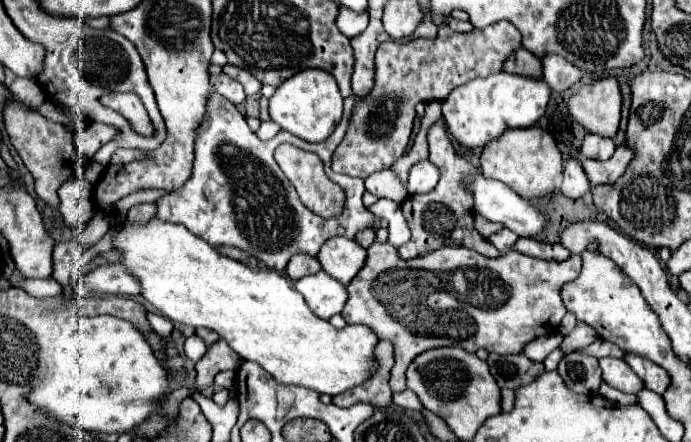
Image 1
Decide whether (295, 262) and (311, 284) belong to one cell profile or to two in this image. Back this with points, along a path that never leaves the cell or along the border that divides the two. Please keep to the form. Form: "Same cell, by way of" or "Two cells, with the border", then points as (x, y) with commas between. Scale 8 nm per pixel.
Two cells, with the border (292, 283), (298, 281), (298, 279), (301, 279), (302, 277), (305, 277), (306, 275), (313, 275), (314, 273), (319, 273), (321, 270)

